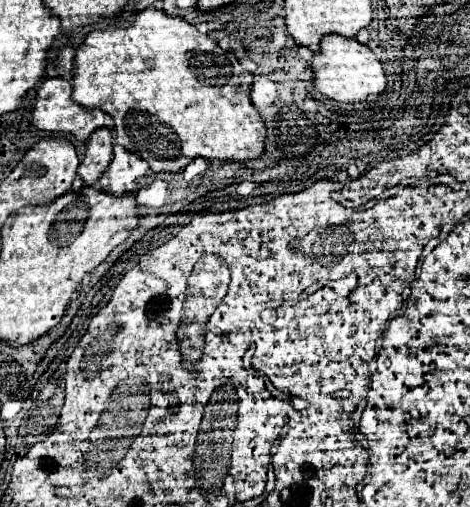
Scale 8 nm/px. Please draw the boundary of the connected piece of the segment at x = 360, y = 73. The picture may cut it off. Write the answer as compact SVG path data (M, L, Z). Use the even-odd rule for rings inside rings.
M325 35L319 43L319 51L313 51L313 57L309 61L313 71L313 87L321 95L335 99L335 101L363 101L369 95L383 93L387 79L381 67L381 61L373 55L373 51L355 39L347 39L341 35Z

